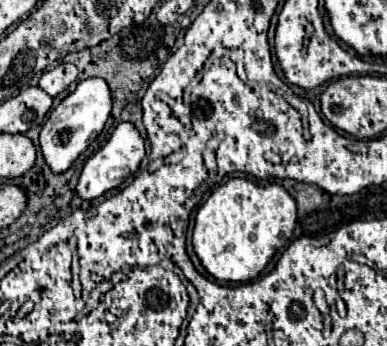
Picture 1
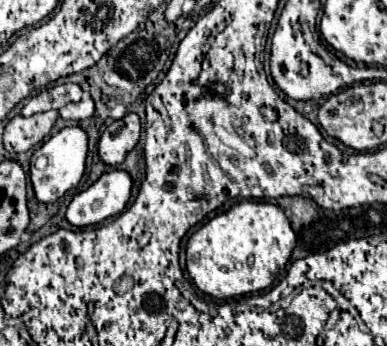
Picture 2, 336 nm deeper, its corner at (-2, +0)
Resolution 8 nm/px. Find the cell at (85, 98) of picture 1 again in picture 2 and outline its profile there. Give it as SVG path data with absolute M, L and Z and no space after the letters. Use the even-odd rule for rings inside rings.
M68 126L48 138L42 148L38 148L30 158L30 182L34 188L34 196L42 204L52 204L58 198L62 198L68 190L76 188L82 174L84 174L84 162L88 152L88 136L78 126Z

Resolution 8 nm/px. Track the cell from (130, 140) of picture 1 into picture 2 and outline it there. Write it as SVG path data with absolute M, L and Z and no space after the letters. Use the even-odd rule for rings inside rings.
M124 170L102 174L88 190L76 194L66 210L66 220L74 228L96 226L110 216L120 214L130 200L132 178Z

